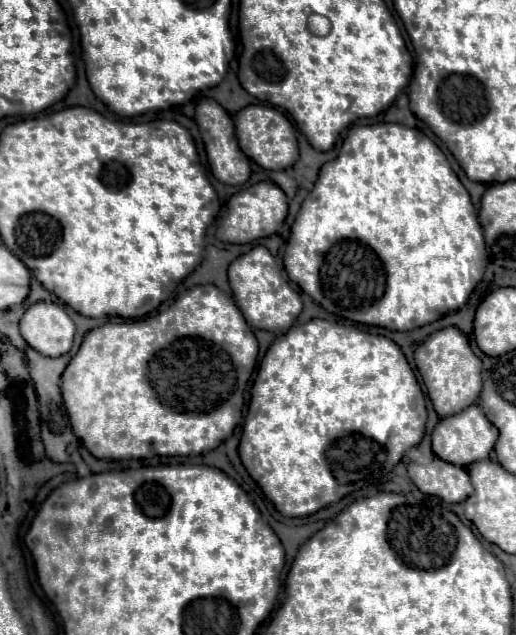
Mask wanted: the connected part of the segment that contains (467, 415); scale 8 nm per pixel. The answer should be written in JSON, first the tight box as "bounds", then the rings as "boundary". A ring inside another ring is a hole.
{"bounds":[433,405,497,467],"boundary":[[[471,405],[457,415],[441,419],[437,423],[437,427],[433,429],[433,453],[439,459],[459,465],[459,467],[467,467],[475,461],[487,459],[495,441],[497,441],[497,427],[493,427],[493,423],[489,423],[489,419],[485,417],[485,413],[481,411],[479,405]]]}

